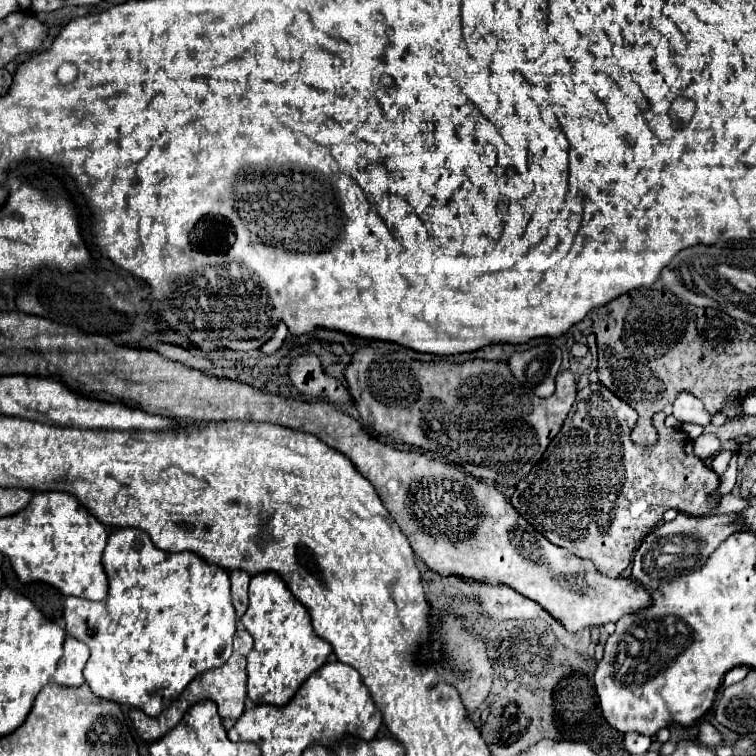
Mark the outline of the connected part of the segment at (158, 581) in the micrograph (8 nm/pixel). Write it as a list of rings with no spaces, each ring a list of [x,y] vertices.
[[[133,527],[115,529],[109,535],[103,567],[109,575],[109,597],[103,601],[67,597],[63,611],[65,629],[91,649],[83,675],[95,695],[119,705],[137,707],[155,717],[165,711],[199,673],[221,667],[231,657],[237,617],[229,595],[229,573],[223,567],[209,565],[191,551],[167,555],[153,545],[145,531]]]

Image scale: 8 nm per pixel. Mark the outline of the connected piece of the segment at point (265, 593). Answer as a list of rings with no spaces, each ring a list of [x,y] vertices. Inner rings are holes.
[[[275,571],[251,577],[249,607],[241,617],[243,627],[253,635],[255,647],[247,655],[247,695],[255,703],[285,705],[297,693],[299,685],[331,655],[331,645],[319,639],[311,627],[309,611],[293,597],[287,583]]]

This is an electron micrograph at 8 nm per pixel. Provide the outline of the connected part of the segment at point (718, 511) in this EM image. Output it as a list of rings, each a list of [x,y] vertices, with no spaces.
[[[723,495],[719,504],[714,509],[713,515],[725,515],[725,513],[737,513],[741,509],[747,507],[747,501],[743,497],[735,497],[735,495]]]

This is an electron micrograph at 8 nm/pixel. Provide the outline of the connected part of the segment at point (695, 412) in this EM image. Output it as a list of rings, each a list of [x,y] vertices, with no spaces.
[[[689,391],[677,393],[675,403],[673,403],[673,415],[675,415],[675,419],[679,419],[683,423],[691,421],[691,423],[699,423],[703,427],[709,425],[709,421],[711,421],[711,415],[705,411],[701,401]]]

